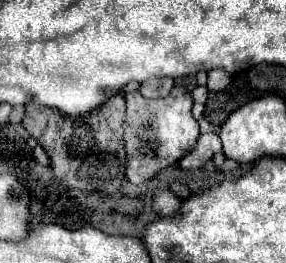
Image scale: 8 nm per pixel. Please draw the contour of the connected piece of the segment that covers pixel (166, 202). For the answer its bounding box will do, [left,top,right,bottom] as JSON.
[152,191,182,217]

